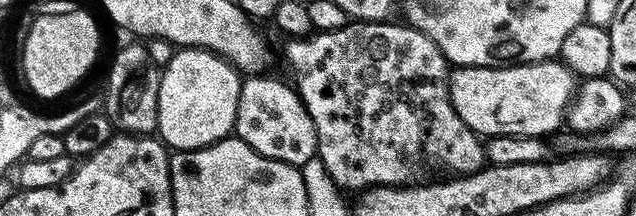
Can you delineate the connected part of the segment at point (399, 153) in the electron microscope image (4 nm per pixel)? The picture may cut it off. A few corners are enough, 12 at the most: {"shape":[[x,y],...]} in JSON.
{"shape":[[405,22],[294,38],[342,190],[484,156],[440,46]]}

